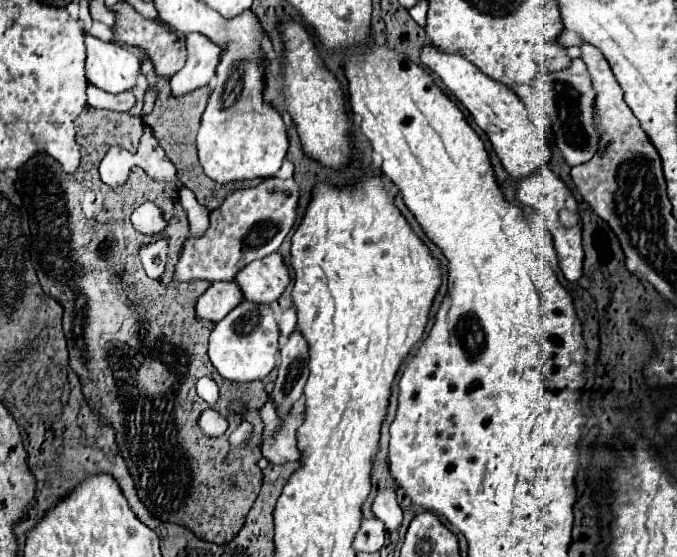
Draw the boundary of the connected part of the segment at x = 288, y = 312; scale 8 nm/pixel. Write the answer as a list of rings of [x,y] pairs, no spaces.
[[[291,306],[291,308],[285,308],[279,316],[279,328],[281,328],[281,338],[287,338],[293,330],[295,330],[295,324],[297,324],[297,310]]]

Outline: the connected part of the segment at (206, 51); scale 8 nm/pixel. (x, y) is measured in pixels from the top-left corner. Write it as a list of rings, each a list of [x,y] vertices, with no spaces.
[[[203,34],[187,36],[187,62],[181,72],[175,74],[175,84],[171,84],[171,94],[183,96],[211,82],[213,70],[219,62],[219,46],[205,38]]]

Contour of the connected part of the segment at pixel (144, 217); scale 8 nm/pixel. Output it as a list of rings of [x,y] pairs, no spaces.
[[[145,202],[133,212],[131,224],[137,228],[137,232],[145,236],[161,236],[167,228],[167,220],[163,218],[161,208],[153,202]]]

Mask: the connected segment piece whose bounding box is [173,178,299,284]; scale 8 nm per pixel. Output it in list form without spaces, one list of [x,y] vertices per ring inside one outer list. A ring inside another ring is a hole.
[[[269,178],[259,186],[245,188],[227,196],[227,200],[211,212],[211,226],[201,238],[187,238],[185,248],[175,266],[173,284],[189,280],[233,280],[235,274],[253,260],[275,252],[295,224],[299,206],[299,186],[295,180]]]

